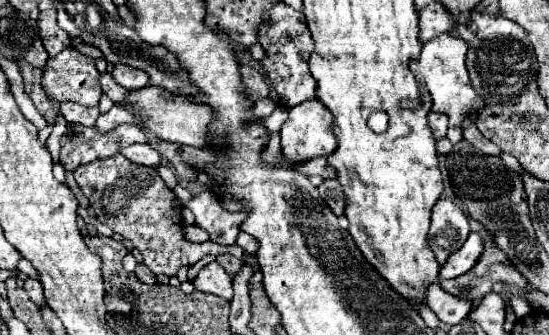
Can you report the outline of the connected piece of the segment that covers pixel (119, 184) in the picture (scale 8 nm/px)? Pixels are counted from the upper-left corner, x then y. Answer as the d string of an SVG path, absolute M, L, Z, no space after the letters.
M117 155L95 159L91 163L79 165L73 171L73 177L81 191L87 195L89 203L97 211L97 219L111 227L115 233L129 239L133 247L143 255L143 263L155 273L177 275L177 269L183 265L195 265L203 255L231 254L245 260L249 255L244 249L235 244L232 246L213 245L207 243L189 243L183 237L181 223L181 201L175 193L163 183L157 169L133 165L129 159Z

